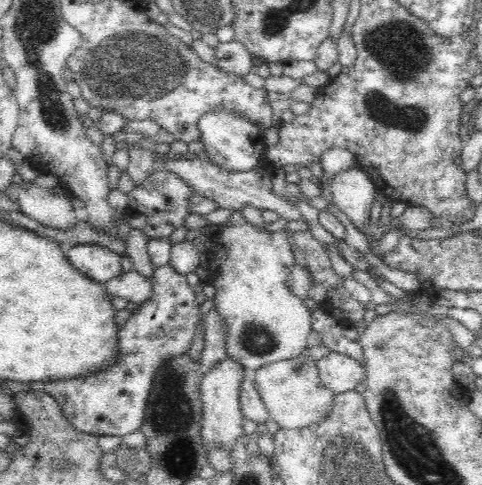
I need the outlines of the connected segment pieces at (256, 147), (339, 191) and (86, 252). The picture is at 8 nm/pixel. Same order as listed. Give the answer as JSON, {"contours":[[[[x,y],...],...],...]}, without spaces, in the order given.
{"contours":[[[[218,110],[202,114],[198,122],[198,131],[202,133],[200,141],[205,154],[214,165],[233,172],[249,172],[258,167],[264,158],[266,145],[260,129],[243,116],[234,116],[233,112]]],[[[355,164],[350,170],[329,179],[329,184],[333,204],[350,218],[350,222],[360,232],[368,232],[372,224],[372,202],[378,193],[371,178]]],[[[77,244],[66,252],[66,258],[80,274],[98,284],[106,284],[122,274],[121,255],[98,245]]]]}

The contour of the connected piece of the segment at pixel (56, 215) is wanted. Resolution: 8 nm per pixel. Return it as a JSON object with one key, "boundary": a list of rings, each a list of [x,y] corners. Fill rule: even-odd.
{"boundary":[[[34,181],[14,185],[10,190],[9,196],[18,203],[21,212],[42,226],[68,230],[78,222],[75,209],[70,203],[71,197],[58,195],[52,189],[40,187]]]}

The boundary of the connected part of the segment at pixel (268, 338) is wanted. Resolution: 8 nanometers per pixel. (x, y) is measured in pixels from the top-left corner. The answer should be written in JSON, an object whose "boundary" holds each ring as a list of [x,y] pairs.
{"boundary":[[[239,209],[234,210],[223,232],[219,235],[214,234],[212,244],[220,246],[221,249],[212,254],[209,264],[204,264],[207,272],[211,274],[209,282],[216,289],[216,296],[213,299],[214,310],[218,311],[224,327],[228,329],[226,357],[242,363],[244,368],[255,372],[261,366],[272,362],[300,356],[302,350],[306,348],[308,334],[312,332],[312,313],[306,308],[304,300],[294,297],[294,294],[287,289],[290,268],[295,264],[292,244],[288,242],[288,233],[284,229],[272,232],[261,230],[259,226],[247,222]]]}

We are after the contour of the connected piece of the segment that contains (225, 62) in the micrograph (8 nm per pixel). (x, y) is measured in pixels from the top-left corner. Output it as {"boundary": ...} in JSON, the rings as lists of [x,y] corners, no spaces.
{"boundary":[[[237,40],[214,46],[214,65],[236,77],[244,79],[251,73],[252,60],[250,52]]]}

